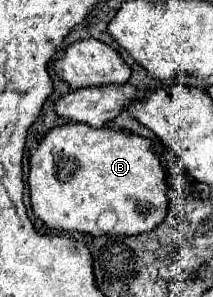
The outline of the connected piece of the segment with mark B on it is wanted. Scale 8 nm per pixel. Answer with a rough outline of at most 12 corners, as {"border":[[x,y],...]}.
{"border":[[70,122],[28,158],[32,212],[76,234],[167,214],[148,138]]}

